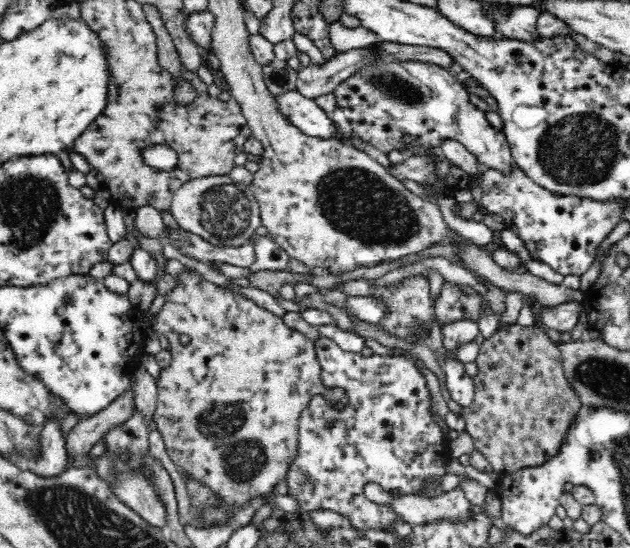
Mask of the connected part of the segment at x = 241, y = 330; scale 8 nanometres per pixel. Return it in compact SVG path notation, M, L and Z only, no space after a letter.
M189 269L179 278L178 287L175 287L167 294L167 302L157 315L157 329L169 339L169 349L171 350L170 363L166 367L160 367L157 382L157 408L154 419L157 429L161 432L165 441L165 448L179 472L191 474L195 479L209 486L215 493L224 498L221 506L228 504L246 504L253 498L272 492L273 488L284 481L290 466L294 463L299 452L299 419L302 412L309 406L312 398L323 395L327 387L322 381L323 367L318 359L315 341L310 340L306 334L292 329L284 323L282 317L274 315L272 311L266 311L253 300L224 286L218 286L212 282L204 280L198 273Z

